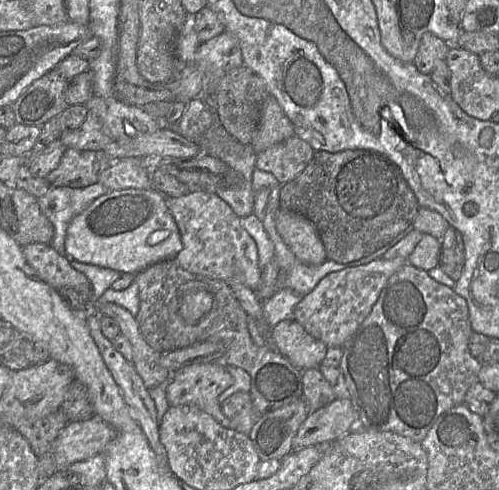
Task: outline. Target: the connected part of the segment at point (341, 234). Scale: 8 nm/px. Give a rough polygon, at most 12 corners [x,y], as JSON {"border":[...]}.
{"border":[[372,150],[315,151],[280,208],[328,260],[377,251],[419,209]]}

